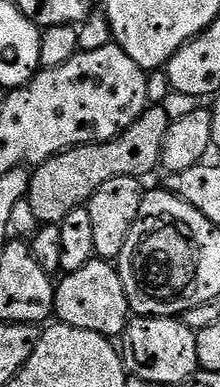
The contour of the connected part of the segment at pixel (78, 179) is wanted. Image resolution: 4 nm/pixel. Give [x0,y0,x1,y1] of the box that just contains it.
[27,107,170,223]

